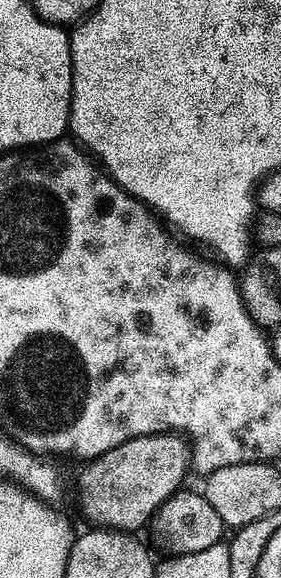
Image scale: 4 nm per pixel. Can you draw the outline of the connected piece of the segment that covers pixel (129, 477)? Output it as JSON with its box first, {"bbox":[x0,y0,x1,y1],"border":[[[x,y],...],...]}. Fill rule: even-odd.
{"bbox":[77,433,191,533],"border":[[[177,433],[140,435],[131,441],[123,441],[123,445],[115,445],[115,449],[107,449],[107,453],[88,460],[82,467],[85,468],[77,479],[77,503],[82,513],[93,522],[90,524],[111,531],[137,533],[173,494],[182,490],[185,470],[188,472],[191,467],[191,451],[186,440]]]}

